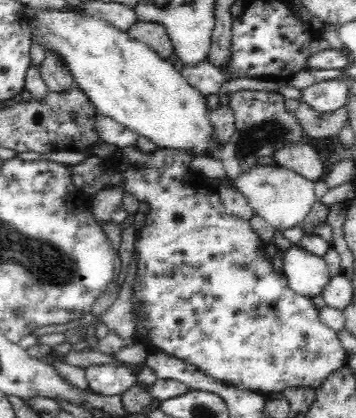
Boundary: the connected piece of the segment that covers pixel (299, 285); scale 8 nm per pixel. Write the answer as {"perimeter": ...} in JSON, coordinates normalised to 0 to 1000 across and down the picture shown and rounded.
{"perimeter":[[[829,584],[795,610],[795,653],[812,689],[829,703],[874,715],[904,706],[933,667],[907,617],[865,605]]]}

